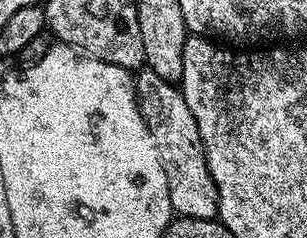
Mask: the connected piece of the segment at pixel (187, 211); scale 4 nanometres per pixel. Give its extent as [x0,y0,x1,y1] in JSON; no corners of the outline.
[135,70,217,220]

